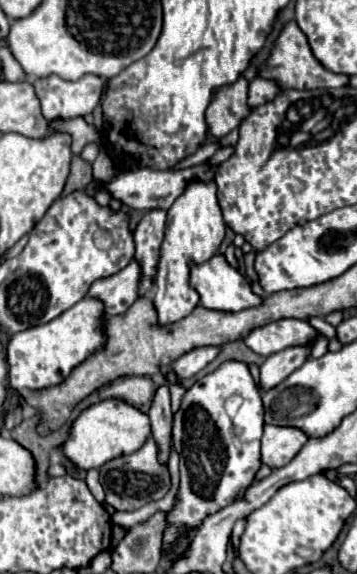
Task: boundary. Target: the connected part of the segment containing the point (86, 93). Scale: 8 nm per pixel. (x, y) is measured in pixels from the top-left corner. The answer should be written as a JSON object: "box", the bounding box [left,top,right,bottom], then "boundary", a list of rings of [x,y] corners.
{"box":[35,76,103,120],"boundary":[[[59,76],[35,80],[35,94],[41,100],[41,110],[47,120],[77,118],[91,114],[101,100],[103,80],[99,76],[83,76],[75,82]]]}

